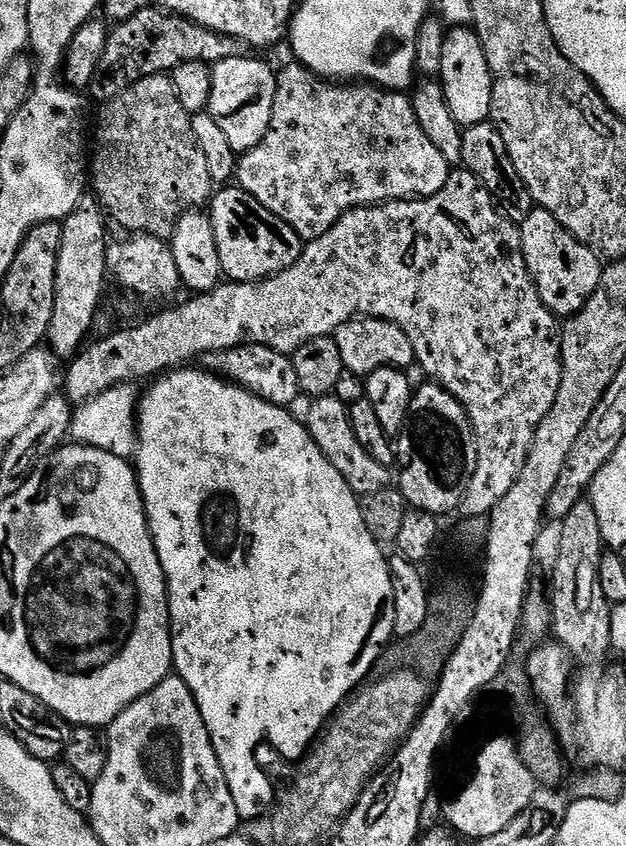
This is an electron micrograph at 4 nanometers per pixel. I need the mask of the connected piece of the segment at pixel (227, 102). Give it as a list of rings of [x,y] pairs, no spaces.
[[[228,56],[211,65],[212,93],[206,109],[212,115],[215,131],[226,134],[230,146],[238,154],[249,152],[266,134],[270,114],[274,110],[277,73],[260,60],[248,56]]]

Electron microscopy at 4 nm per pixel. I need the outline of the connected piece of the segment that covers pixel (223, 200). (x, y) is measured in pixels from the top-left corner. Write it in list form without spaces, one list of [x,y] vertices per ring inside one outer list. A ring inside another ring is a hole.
[[[224,186],[212,196],[210,201],[210,215],[214,226],[214,238],[218,242],[218,258],[222,262],[222,273],[229,281],[237,284],[255,284],[258,280],[266,280],[270,276],[277,276],[280,272],[285,272],[294,262],[298,262],[302,251],[302,241],[300,235],[282,218],[270,214],[258,198],[246,194],[238,186]]]

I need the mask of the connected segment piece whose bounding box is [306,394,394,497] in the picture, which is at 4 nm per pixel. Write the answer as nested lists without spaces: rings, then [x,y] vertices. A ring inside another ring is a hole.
[[[336,394],[318,396],[309,403],[312,405],[308,408],[306,427],[310,438],[314,438],[318,450],[322,450],[330,466],[334,466],[334,470],[338,470],[338,474],[346,478],[350,490],[354,490],[357,496],[373,496],[383,492],[391,485],[388,484],[391,480],[393,483],[393,473],[392,476],[388,473],[391,472],[389,465],[378,462],[378,458],[372,458],[370,454],[366,454],[362,442],[358,442],[357,436],[354,435],[354,426],[350,422],[348,413],[349,405],[343,404],[338,397],[339,395]]]

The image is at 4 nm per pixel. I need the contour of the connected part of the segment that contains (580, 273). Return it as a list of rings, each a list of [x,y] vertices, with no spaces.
[[[533,207],[532,212],[518,227],[528,273],[536,283],[542,302],[558,318],[571,318],[581,312],[600,285],[601,257],[594,249],[570,235],[558,222],[558,218],[554,218],[554,214],[550,214],[545,208]]]

